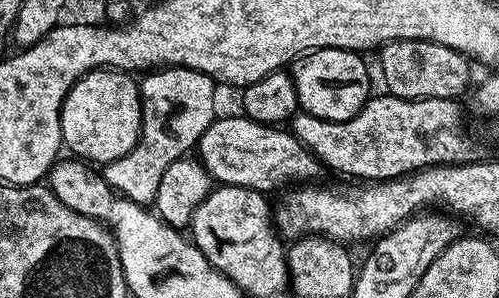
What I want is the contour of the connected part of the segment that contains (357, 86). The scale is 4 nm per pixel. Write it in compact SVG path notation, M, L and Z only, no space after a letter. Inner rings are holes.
M317 48L314 52L304 53L290 68L299 111L308 112L319 120L329 120L332 124L357 116L374 92L372 76L368 73L368 64L364 59L365 57L359 52L351 52L341 48Z

